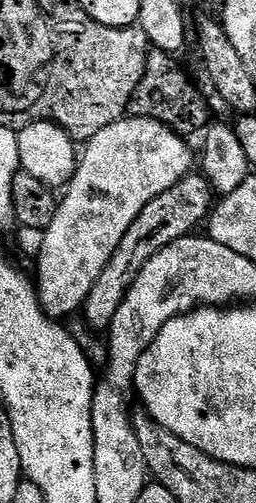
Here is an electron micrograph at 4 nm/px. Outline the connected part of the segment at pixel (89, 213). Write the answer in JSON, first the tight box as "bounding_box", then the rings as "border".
{"bounding_box":[33,116,192,320],"border":[[[124,116],[119,121],[109,124],[109,128],[101,128],[97,136],[86,139],[84,148],[77,158],[75,175],[65,187],[57,216],[53,216],[53,224],[43,232],[45,244],[41,244],[41,252],[34,263],[33,285],[39,295],[39,303],[48,318],[65,320],[69,314],[78,315],[83,302],[89,296],[89,288],[93,288],[97,276],[101,276],[101,268],[109,264],[109,256],[121,244],[121,236],[129,232],[129,224],[141,216],[141,208],[149,204],[165,188],[173,188],[177,180],[192,173],[191,150],[180,135],[176,134],[165,123],[157,119],[134,118]]]}

